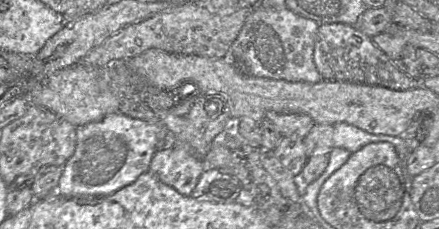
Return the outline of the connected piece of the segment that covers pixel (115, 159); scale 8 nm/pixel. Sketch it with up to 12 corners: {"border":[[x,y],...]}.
{"border":[[77,126],[60,197],[113,194],[149,171],[156,126]]}

